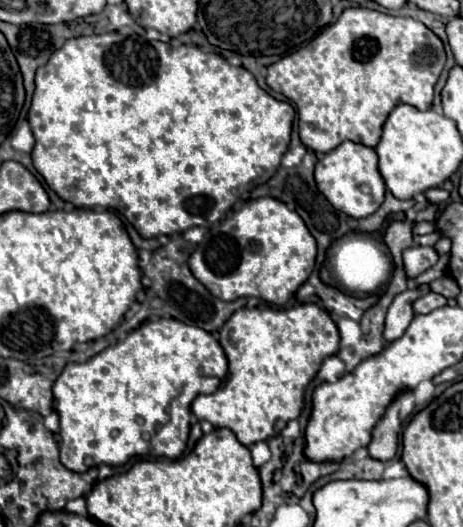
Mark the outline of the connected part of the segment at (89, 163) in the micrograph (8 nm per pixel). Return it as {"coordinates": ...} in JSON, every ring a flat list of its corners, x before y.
{"coordinates":[[119,32,71,38,59,50,55,50,49,62,41,66,35,74,35,92,27,114,29,126,35,136,35,148,31,152,33,166,45,178,47,186,59,198,75,204,77,208,103,206,123,214,143,238,155,238,161,234,171,236,181,234,183,230,189,230,193,226,215,224,243,192,265,184,275,174,283,152,289,148,293,118,295,110,291,104,267,94,263,88,257,86,255,76,249,70,245,70,243,66,237,68,227,64,227,60,219,54,205,54,197,46,173,48,171,44,159,40,145,40,141,36,121,36]]}

